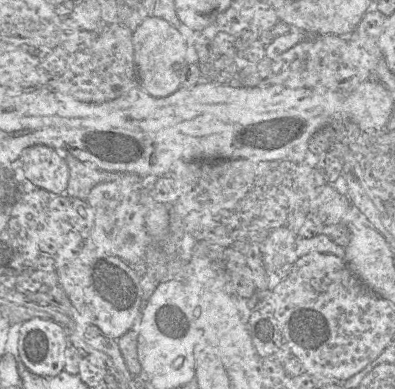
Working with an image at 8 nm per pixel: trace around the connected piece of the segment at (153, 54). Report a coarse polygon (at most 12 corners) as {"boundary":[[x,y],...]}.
{"boundary":[[150,16],[133,31],[139,86],[163,98],[183,87],[187,43]]}

